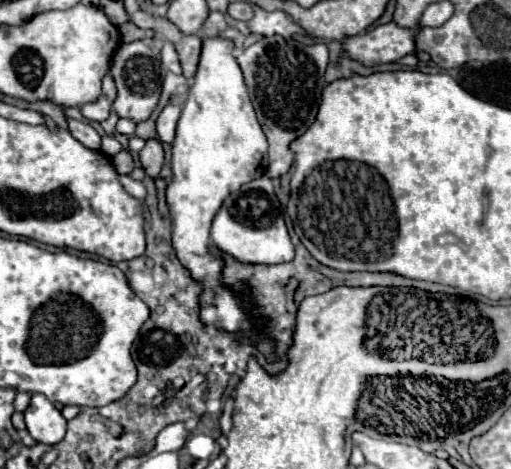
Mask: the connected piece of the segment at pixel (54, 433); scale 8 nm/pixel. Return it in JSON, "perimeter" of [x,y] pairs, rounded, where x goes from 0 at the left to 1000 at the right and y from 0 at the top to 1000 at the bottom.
{"perimeter":[[[82,838],[63,842],[63,855],[47,876],[47,898],[59,932],[70,945],[110,949],[129,928],[129,893]]]}

